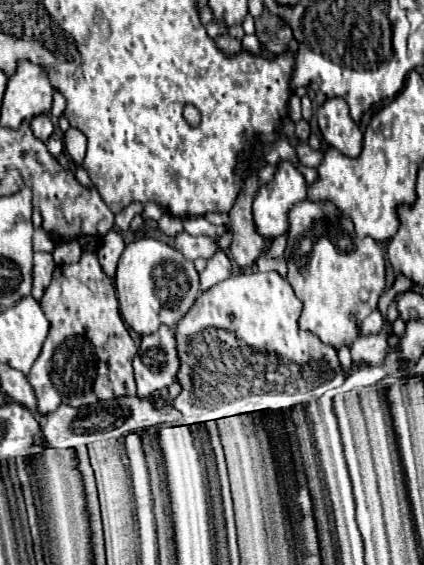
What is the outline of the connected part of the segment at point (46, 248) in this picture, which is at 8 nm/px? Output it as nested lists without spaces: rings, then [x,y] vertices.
[[[39,228],[35,234],[33,234],[33,252],[53,252],[55,248],[55,240],[43,232],[43,228]]]

